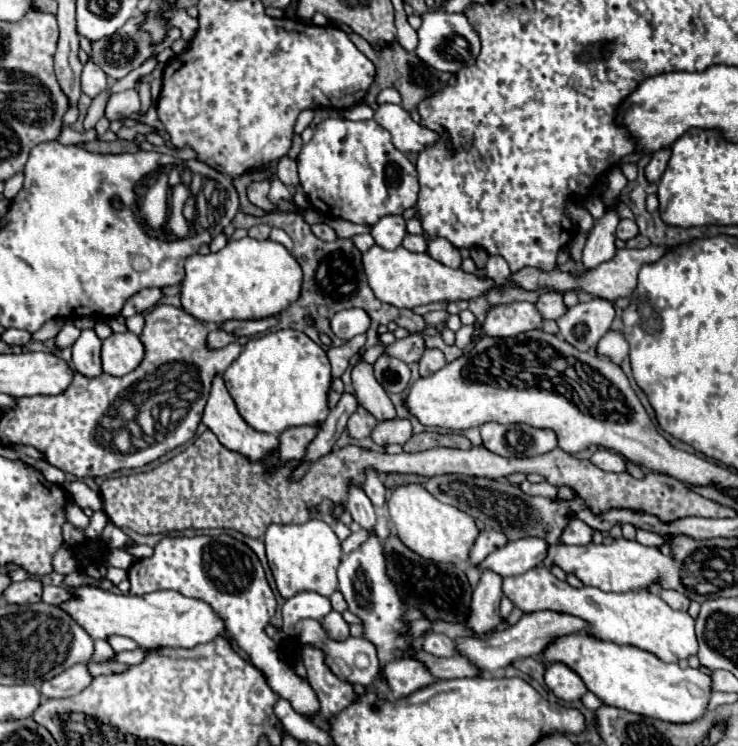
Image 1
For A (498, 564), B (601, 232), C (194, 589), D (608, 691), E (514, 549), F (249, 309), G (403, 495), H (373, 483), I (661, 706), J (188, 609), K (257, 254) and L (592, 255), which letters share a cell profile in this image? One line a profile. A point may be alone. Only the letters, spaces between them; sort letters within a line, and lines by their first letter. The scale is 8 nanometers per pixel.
A E
B L
C
D I
F K
G
H
J

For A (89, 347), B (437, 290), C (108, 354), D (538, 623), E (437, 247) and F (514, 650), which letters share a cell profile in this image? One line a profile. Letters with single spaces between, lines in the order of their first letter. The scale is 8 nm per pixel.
A
B
C
D F
E

